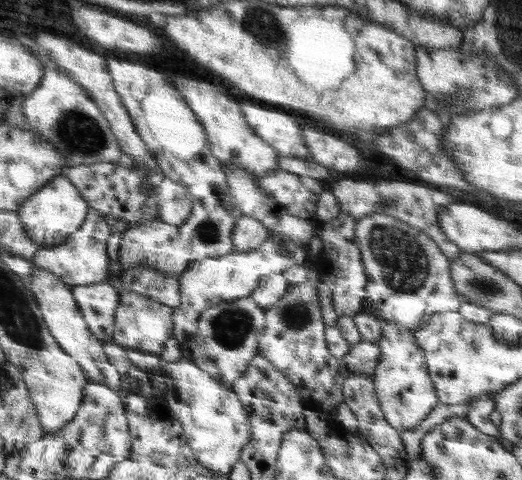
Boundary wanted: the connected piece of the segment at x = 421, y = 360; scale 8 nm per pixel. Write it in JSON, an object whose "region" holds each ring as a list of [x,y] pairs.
{"region":[[[379,319],[379,323],[383,329],[383,338],[378,343],[381,356],[372,375],[375,394],[387,422],[391,427],[395,427],[399,434],[403,434],[415,428],[423,419],[427,419],[440,401],[427,371],[425,353],[417,345],[414,334],[407,330],[401,332],[395,325],[387,324],[383,319]]]}

